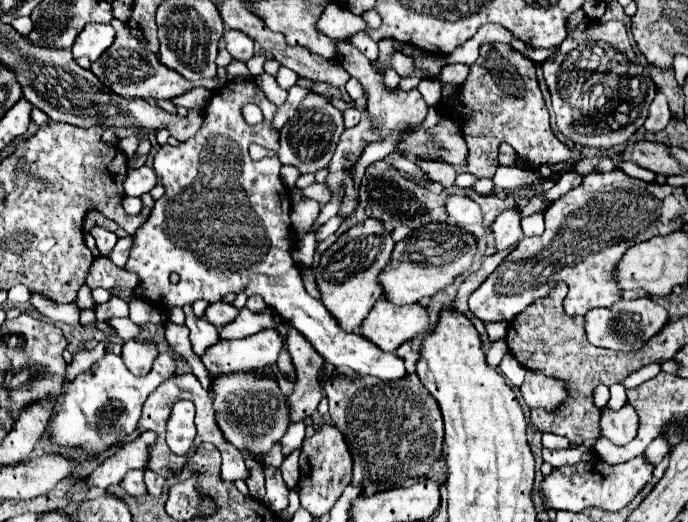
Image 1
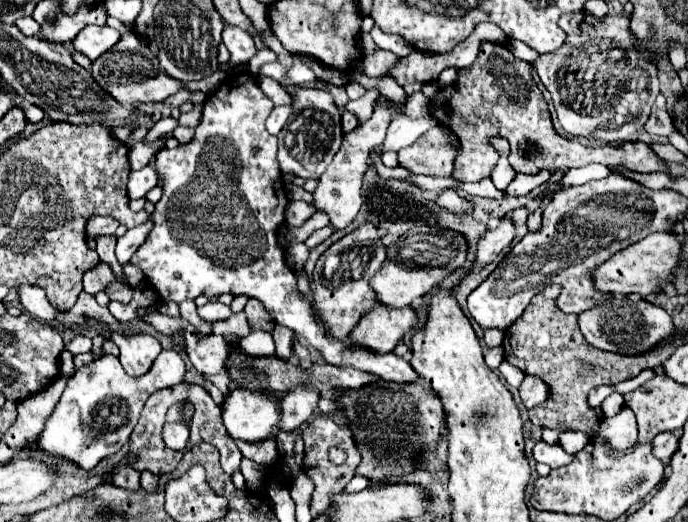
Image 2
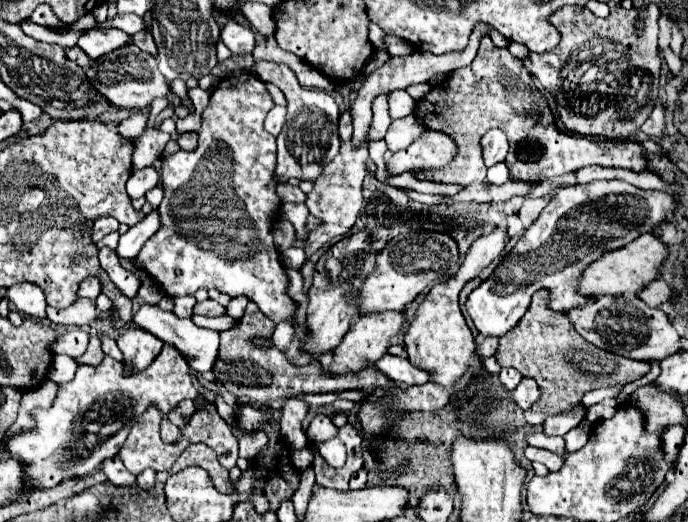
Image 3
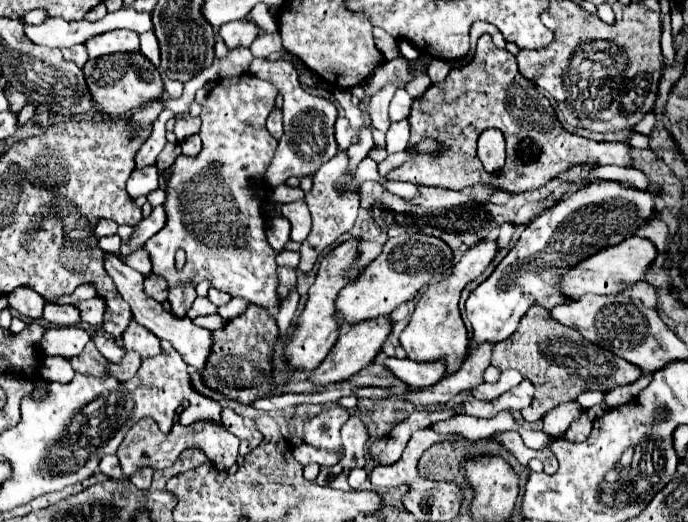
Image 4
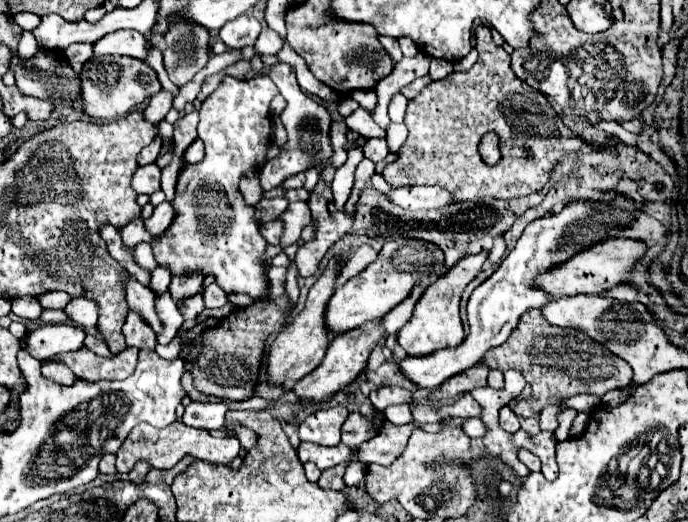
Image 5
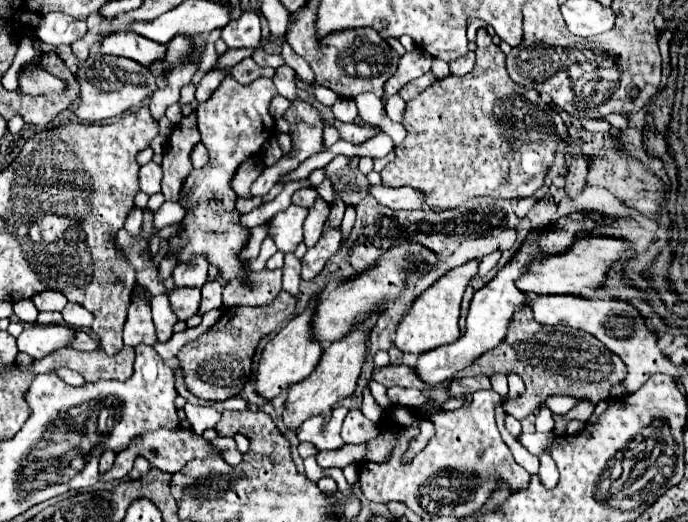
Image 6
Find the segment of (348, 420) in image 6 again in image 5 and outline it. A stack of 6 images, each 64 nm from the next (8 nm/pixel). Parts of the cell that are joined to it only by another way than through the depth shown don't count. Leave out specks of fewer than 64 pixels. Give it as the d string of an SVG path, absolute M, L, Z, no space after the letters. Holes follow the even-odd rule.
M350 412L350 416L342 426L342 442L348 444L352 450L358 450L358 446L370 440L372 436L376 436L372 422L358 412Z

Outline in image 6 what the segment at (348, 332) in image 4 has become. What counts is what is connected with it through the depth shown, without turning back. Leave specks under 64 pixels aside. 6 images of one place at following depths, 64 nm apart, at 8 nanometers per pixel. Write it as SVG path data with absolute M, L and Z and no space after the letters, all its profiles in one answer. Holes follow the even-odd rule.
M352 330L342 340L332 342L324 350L322 360L318 362L314 372L308 378L304 378L302 382L290 386L288 400L286 400L286 412L282 414L284 424L288 428L296 430L306 418L316 416L316 414L322 414L322 416L328 418L332 406L354 392L356 380L360 376L360 370L362 370L362 364L364 364L364 358L366 358L366 338L368 338L368 334L370 332L366 332L366 330Z

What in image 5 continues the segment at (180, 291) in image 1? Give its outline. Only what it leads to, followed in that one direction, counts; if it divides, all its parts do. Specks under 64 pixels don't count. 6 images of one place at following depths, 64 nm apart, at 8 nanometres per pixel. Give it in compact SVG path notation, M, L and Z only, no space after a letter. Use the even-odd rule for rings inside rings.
M224 76L220 86L202 102L198 132L206 148L204 160L198 164L182 164L176 196L170 202L176 216L168 230L150 242L158 266L166 268L172 276L190 272L212 274L226 294L240 292L254 300L268 298L268 262L262 262L268 244L254 218L256 208L244 202L238 184L246 172L260 170L268 160L268 150L272 146L270 102L276 94L276 84L266 76L256 76L252 80ZM614 194L608 202L596 200L596 202L574 202L562 208L558 214L550 214L544 218L538 218L526 226L522 236L518 238L514 250L502 260L498 270L484 280L470 296L468 300L468 324L470 332L464 338L464 344L460 348L448 348L434 352L432 356L422 358L404 358L398 364L400 372L414 382L418 388L438 388L444 380L450 376L474 366L486 350L500 346L508 340L512 330L516 328L520 316L530 308L544 308L548 302L552 302L552 294L536 288L534 280L540 274L550 272L554 266L560 266L568 262L578 252L592 248L594 244L606 240L606 238L618 238L622 230L634 222L634 216L642 214L644 202L634 200L626 194Z

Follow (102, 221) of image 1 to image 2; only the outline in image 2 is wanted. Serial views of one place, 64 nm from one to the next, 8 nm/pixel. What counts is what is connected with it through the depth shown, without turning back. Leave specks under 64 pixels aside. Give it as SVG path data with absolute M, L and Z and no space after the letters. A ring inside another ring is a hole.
M92 216L86 224L86 234L90 238L96 238L98 234L114 234L118 228L118 220L112 218L102 218L102 216Z

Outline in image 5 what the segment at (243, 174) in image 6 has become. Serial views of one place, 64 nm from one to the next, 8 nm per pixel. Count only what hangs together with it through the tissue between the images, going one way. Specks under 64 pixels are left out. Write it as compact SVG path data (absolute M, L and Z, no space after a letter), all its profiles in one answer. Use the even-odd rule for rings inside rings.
M250 172L248 176L244 176L244 180L240 180L240 192L242 192L244 200L252 206L256 206L262 200L262 188L258 182L258 172Z

